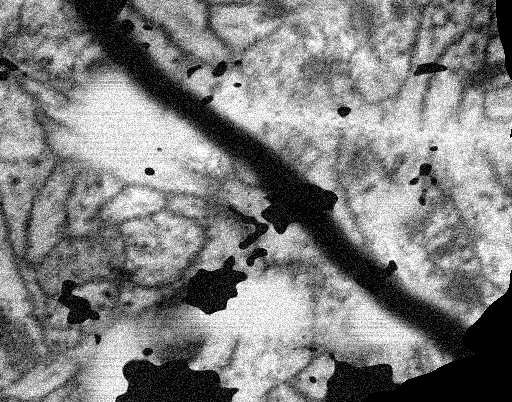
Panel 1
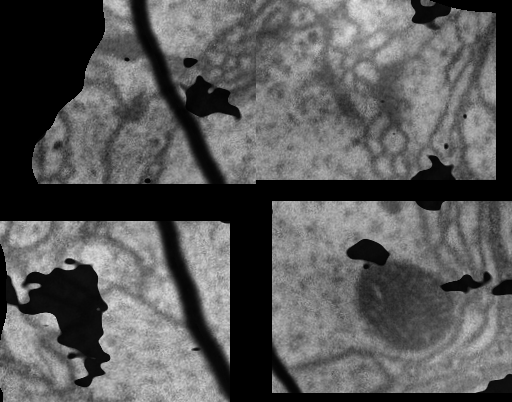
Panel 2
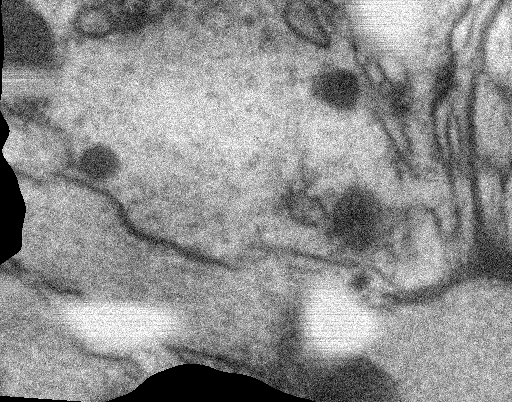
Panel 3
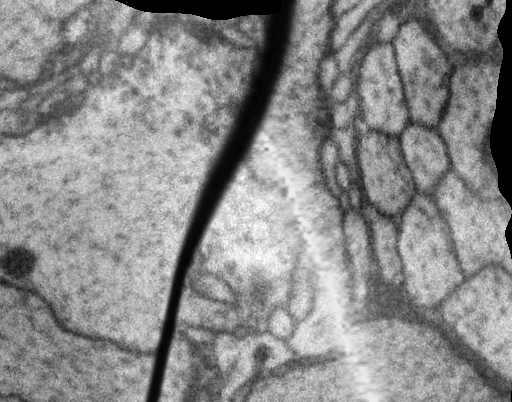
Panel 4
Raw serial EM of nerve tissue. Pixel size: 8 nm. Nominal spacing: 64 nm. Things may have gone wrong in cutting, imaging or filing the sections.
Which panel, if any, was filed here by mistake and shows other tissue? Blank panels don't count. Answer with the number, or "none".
1

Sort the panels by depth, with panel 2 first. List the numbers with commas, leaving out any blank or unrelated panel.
2, 3, 4

